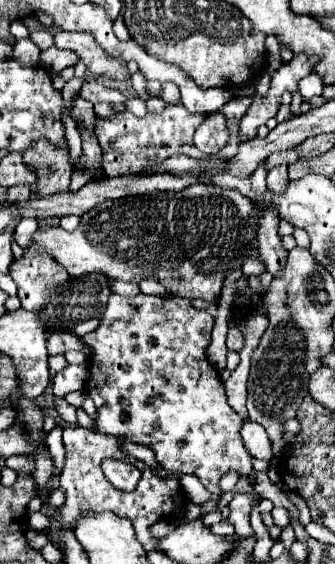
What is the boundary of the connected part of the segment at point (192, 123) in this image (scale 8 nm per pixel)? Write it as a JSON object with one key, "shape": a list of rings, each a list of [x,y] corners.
{"shape":[[[181,103],[167,105],[161,113],[147,113],[145,117],[135,117],[129,111],[115,113],[113,117],[97,117],[97,129],[95,135],[99,137],[99,143],[103,147],[103,169],[107,177],[121,177],[127,173],[139,173],[143,169],[149,169],[155,161],[163,161],[173,155],[187,155],[193,159],[207,159],[205,153],[201,153],[193,143],[195,129],[205,121],[205,113],[189,113]]]}

